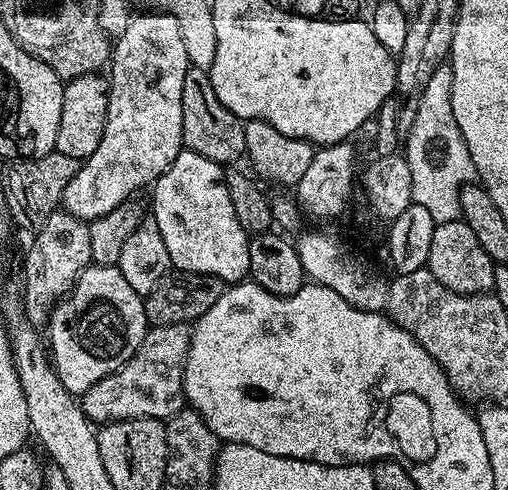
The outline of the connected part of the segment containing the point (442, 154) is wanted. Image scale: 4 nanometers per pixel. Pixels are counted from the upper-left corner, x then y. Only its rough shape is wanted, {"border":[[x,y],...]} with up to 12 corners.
{"border":[[432,71],[404,156],[411,202],[459,220],[475,180],[452,115],[452,71]]}

